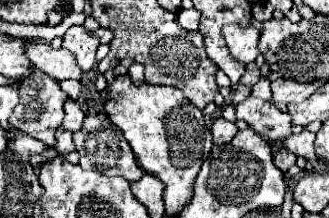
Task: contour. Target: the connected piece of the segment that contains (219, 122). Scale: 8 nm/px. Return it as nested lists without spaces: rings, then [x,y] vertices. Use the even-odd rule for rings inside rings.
[[[217,118],[213,122],[211,132],[213,132],[213,142],[219,144],[219,146],[223,146],[223,144],[229,144],[231,142],[231,138],[239,132],[239,128],[237,128],[235,122],[229,122],[225,118]]]

